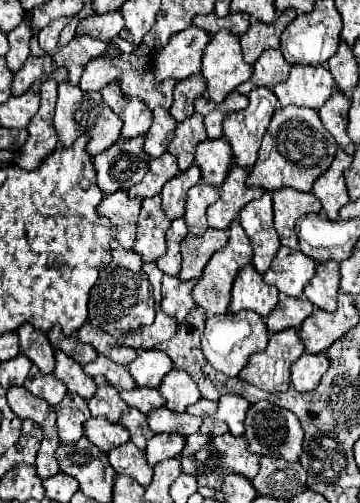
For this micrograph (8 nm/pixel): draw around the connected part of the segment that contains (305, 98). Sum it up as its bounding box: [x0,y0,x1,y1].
[272,64,334,110]

